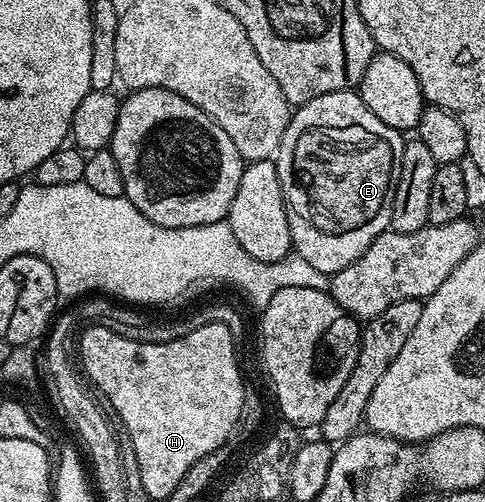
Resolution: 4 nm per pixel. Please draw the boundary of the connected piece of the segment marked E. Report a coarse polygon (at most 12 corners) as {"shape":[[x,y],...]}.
{"shape":[[353,90],[290,115],[292,251],[351,266],[389,228],[406,137]]}

